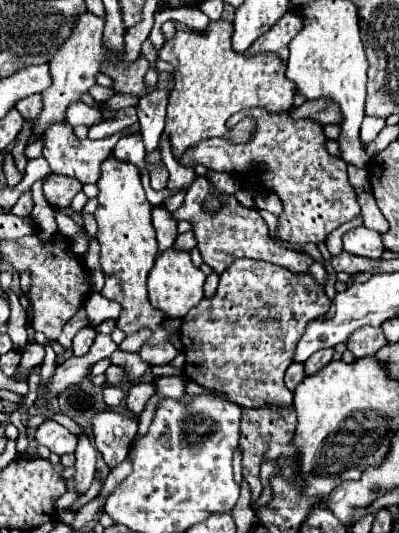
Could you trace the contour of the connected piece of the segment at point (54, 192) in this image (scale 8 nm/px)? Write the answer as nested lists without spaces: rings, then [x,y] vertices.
[[[55,176],[49,178],[43,186],[43,194],[45,200],[53,206],[53,208],[65,208],[71,204],[73,196],[81,190],[81,182],[75,178],[67,178],[67,176]]]

